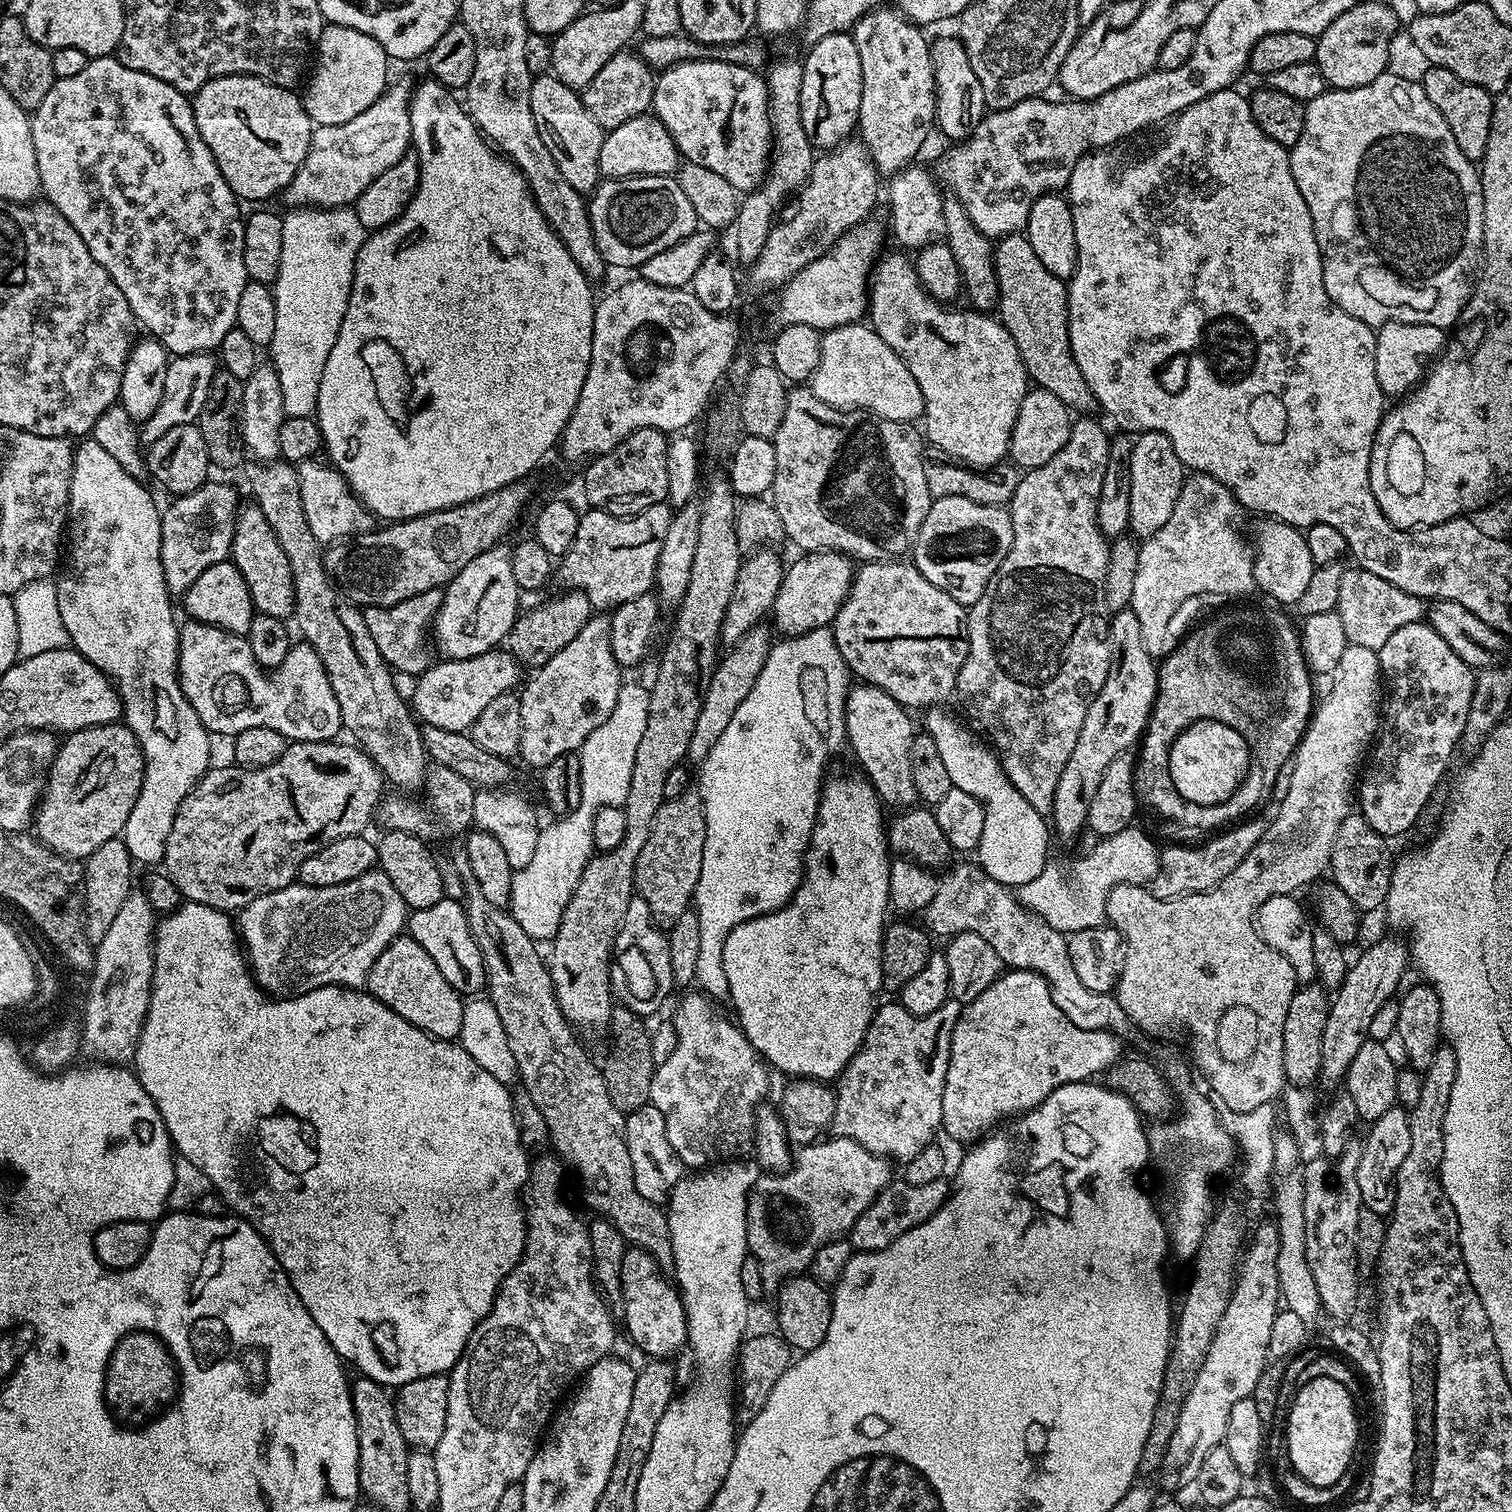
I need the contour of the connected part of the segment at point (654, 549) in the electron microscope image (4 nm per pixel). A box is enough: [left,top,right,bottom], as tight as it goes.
[558,503,673,610]

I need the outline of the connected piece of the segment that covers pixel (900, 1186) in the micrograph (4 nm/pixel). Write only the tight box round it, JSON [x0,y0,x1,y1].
[850,1179,950,1252]

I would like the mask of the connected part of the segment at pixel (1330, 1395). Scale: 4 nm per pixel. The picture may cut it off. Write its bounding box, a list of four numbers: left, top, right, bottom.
[1286,1377,1355,1487]

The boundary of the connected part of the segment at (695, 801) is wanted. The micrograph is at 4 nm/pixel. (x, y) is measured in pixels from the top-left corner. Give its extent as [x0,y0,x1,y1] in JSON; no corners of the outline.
[635,790,706,926]

